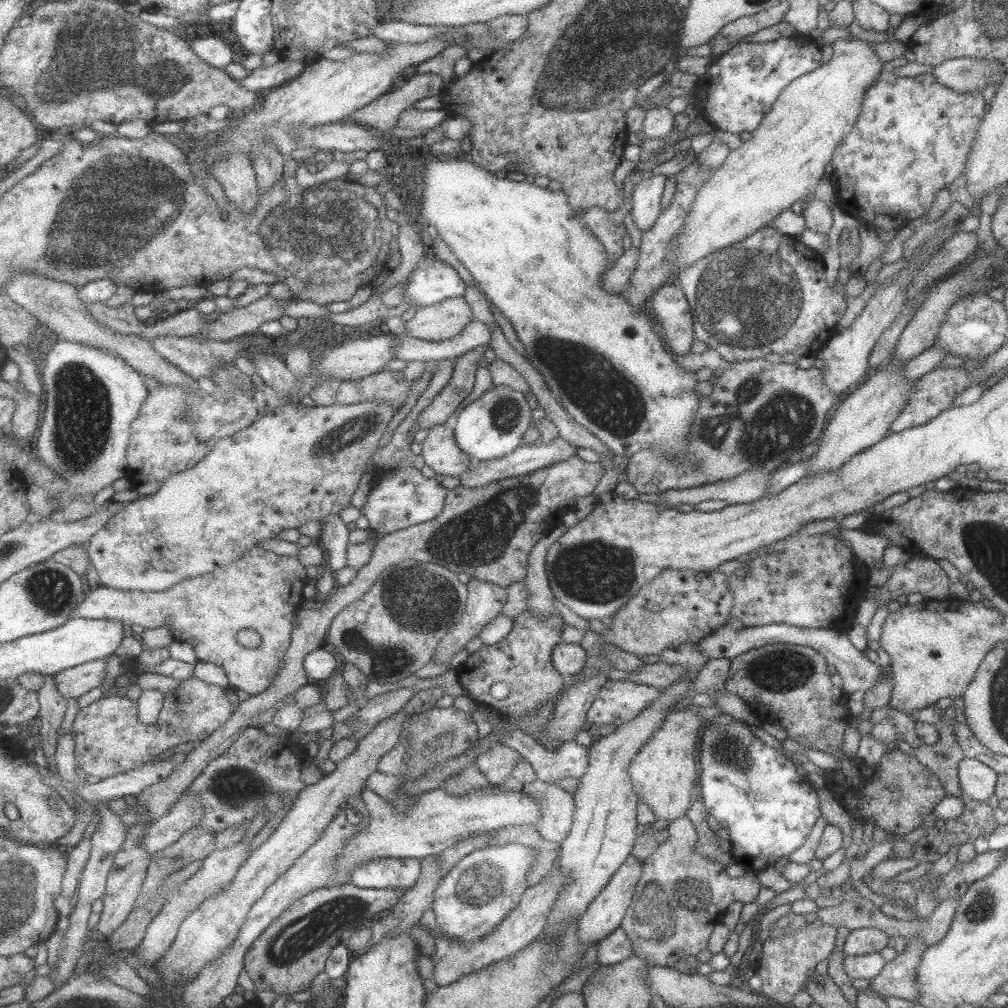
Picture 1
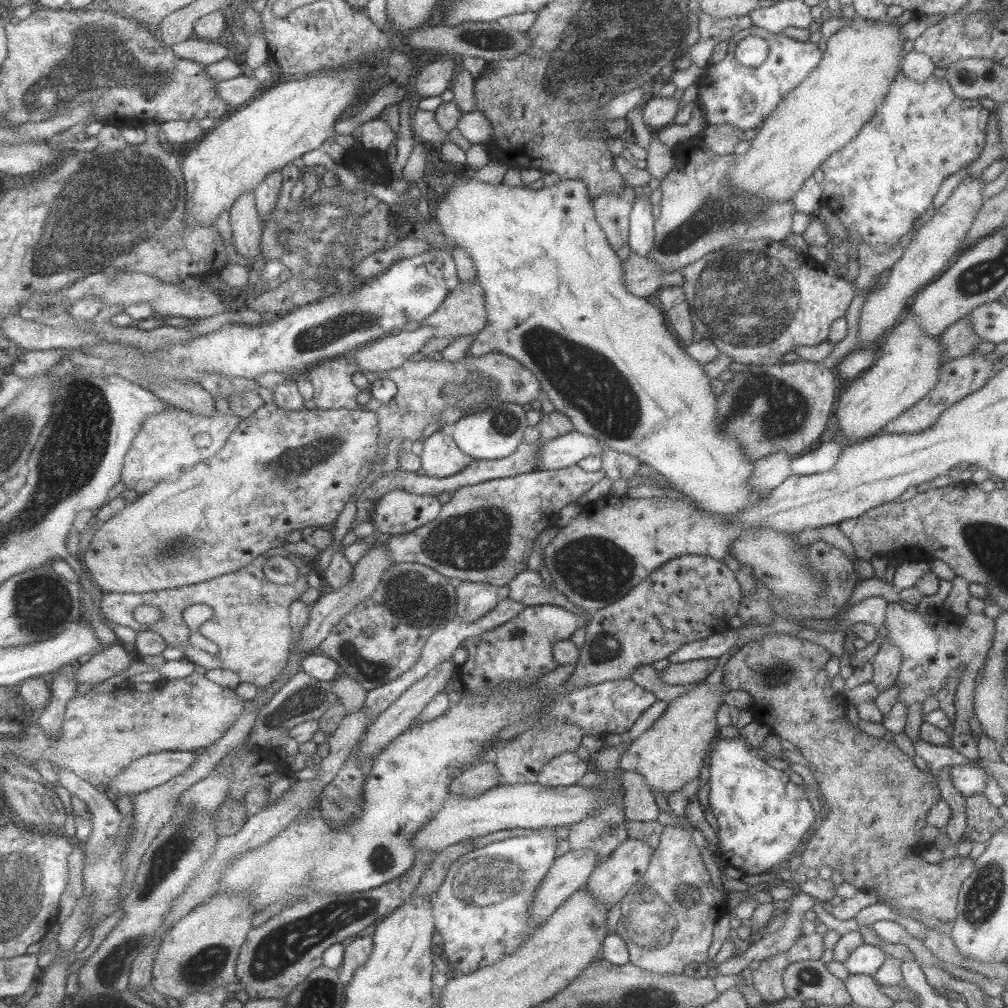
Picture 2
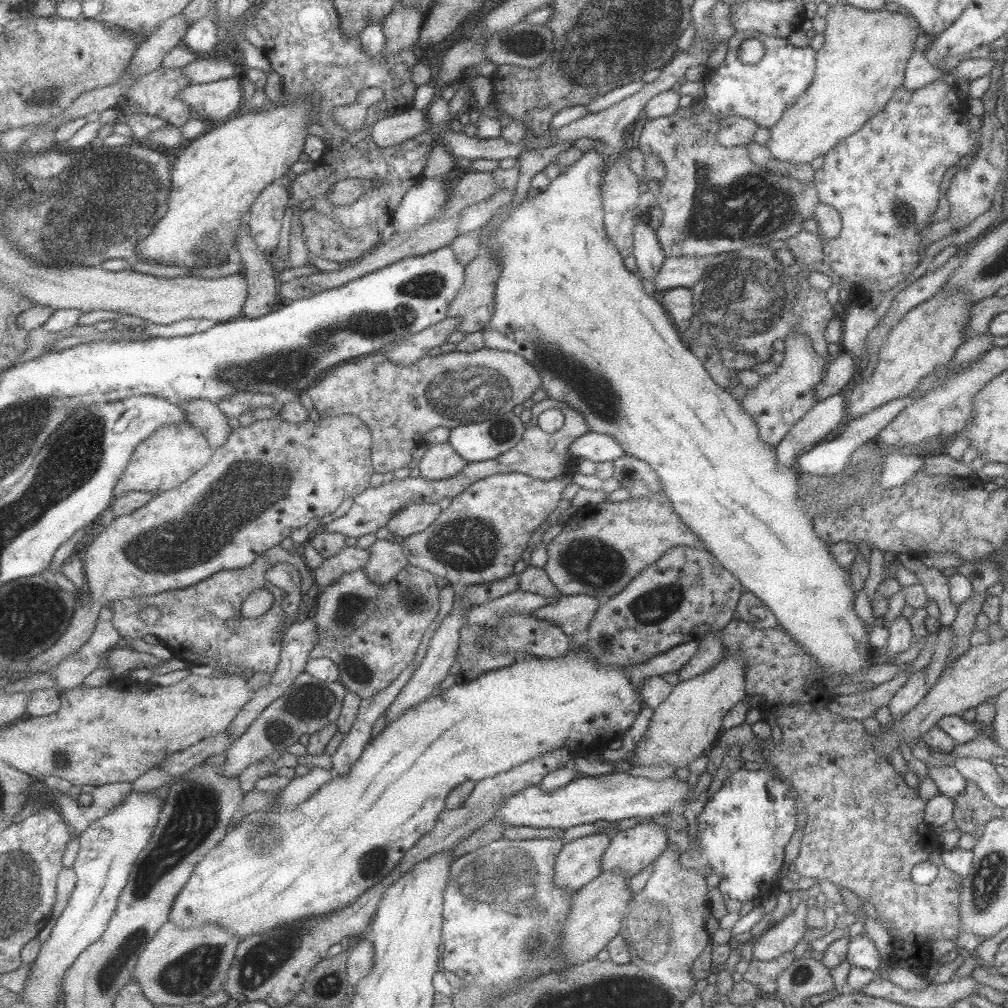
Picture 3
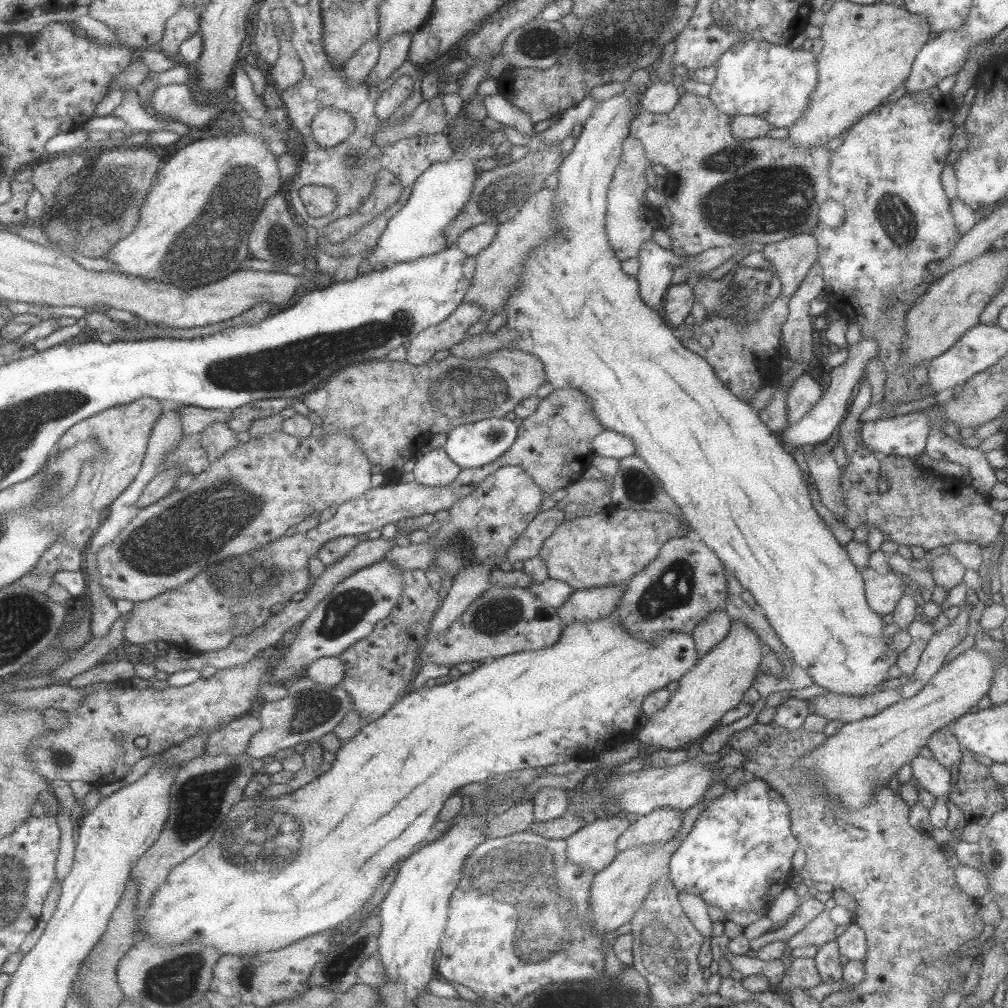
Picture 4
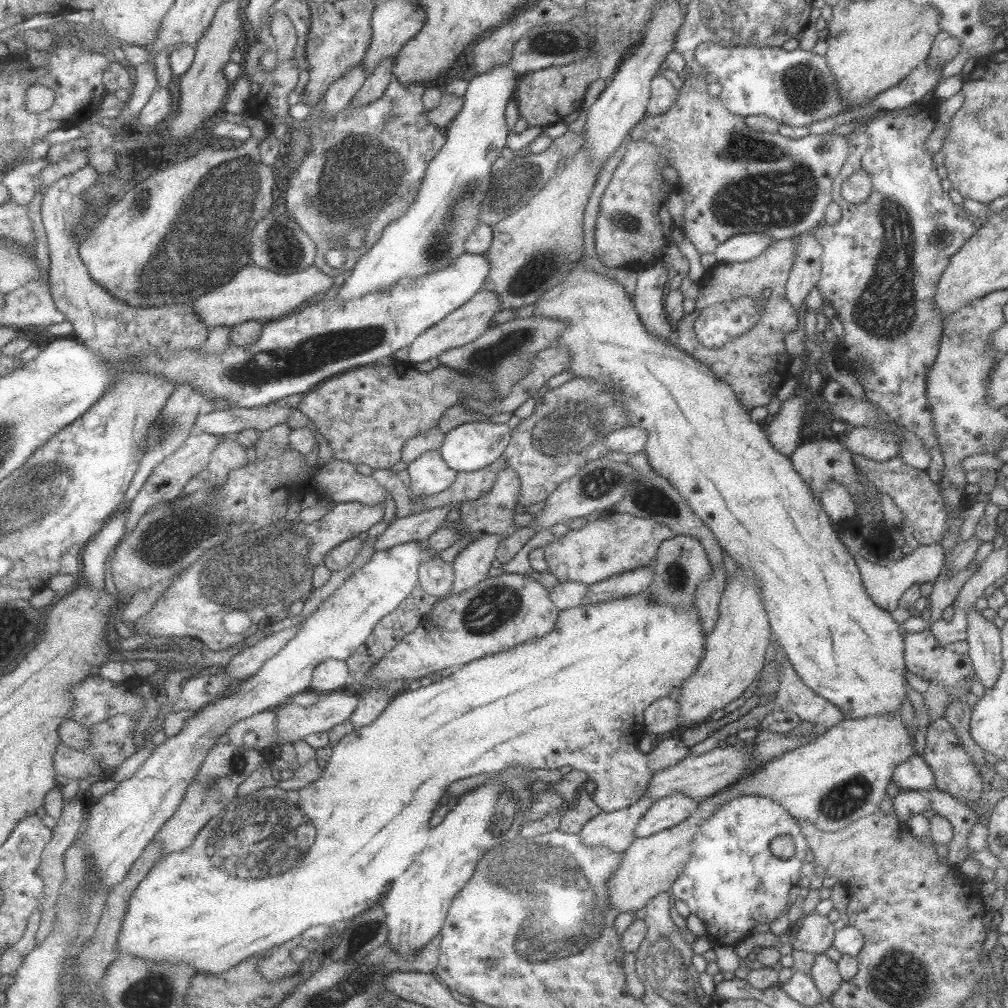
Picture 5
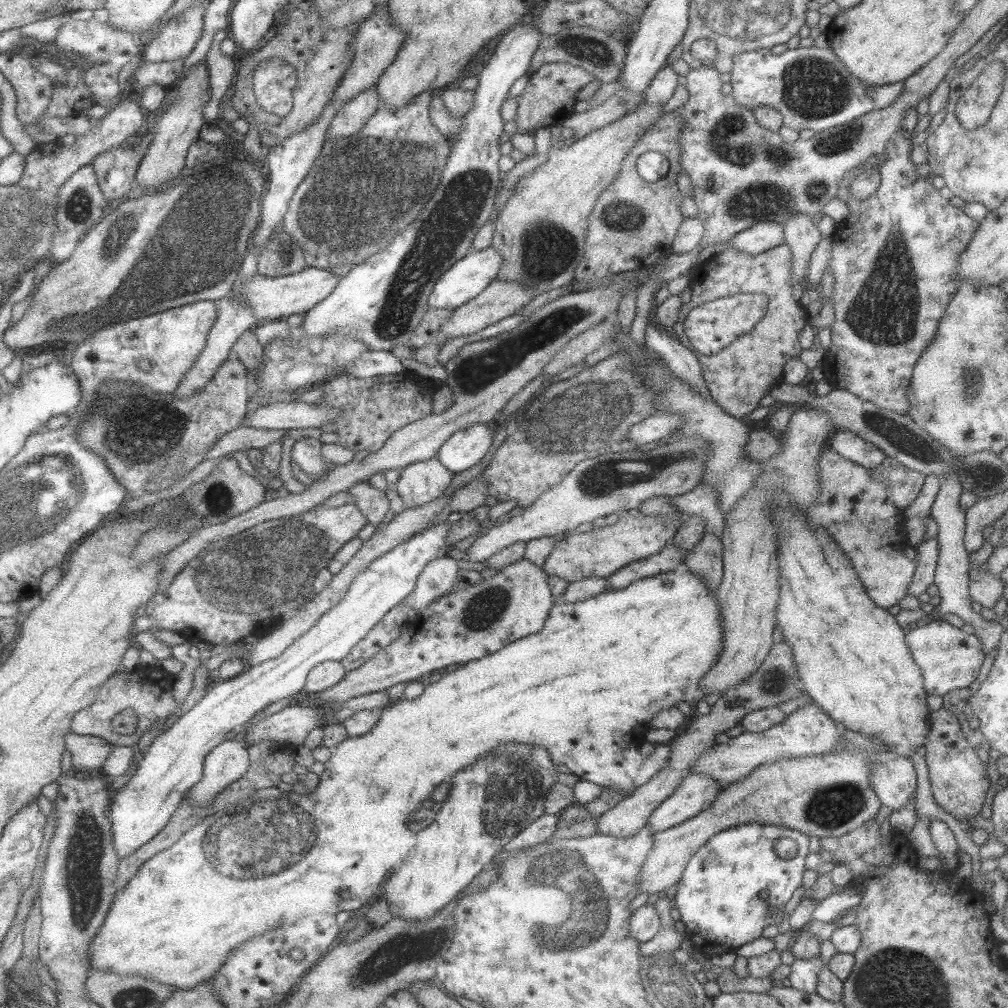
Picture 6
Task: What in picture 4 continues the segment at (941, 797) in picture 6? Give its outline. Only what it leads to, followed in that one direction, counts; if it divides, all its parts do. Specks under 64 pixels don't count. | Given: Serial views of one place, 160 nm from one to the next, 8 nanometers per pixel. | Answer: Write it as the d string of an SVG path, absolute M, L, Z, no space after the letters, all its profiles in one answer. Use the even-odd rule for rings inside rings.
M950 726L936 730L927 740L926 746L931 751L932 757L943 768L949 770L953 764L959 764L961 746L953 736Z

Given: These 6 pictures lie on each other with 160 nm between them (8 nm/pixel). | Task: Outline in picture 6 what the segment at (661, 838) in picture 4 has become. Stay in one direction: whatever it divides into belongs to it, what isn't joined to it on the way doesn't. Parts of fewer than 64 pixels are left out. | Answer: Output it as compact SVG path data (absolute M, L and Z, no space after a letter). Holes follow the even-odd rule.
M689 773L651 813L647 822L648 827L651 827L653 832L664 831L684 820L689 820L707 808L720 794L722 787L709 775Z

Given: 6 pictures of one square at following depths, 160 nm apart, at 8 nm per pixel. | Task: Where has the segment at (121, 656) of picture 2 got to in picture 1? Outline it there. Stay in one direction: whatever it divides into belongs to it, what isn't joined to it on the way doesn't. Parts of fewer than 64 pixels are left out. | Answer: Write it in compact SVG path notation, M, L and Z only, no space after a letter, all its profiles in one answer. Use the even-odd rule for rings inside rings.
M97 659L62 671L56 676L57 686L63 696L77 698L101 686L107 678L107 660Z

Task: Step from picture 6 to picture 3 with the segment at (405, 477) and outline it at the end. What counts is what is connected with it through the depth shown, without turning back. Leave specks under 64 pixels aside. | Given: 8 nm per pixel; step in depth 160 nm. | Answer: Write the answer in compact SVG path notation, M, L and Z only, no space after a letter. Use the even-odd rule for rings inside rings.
M451 442L427 447L420 460L420 476L427 480L443 480L459 475L469 462L455 451Z

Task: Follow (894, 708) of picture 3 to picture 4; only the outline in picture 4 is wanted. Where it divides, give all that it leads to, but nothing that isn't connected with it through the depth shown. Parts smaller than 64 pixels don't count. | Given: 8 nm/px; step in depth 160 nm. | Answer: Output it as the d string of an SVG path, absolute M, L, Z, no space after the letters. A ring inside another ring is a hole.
M959 606L957 616L946 627L933 633L919 655L913 678L907 684L899 686L903 699L912 697L942 666L945 654L957 646L967 632L968 608Z

